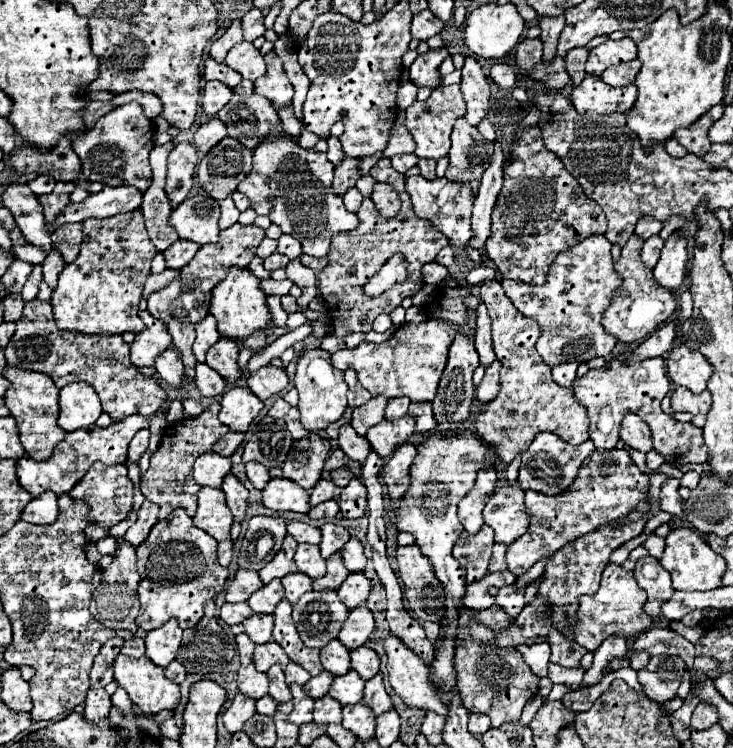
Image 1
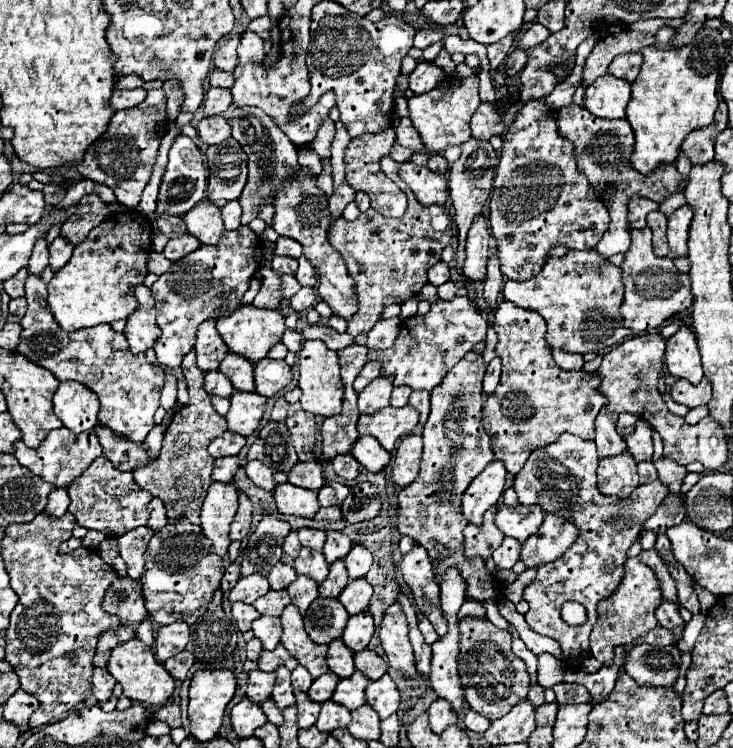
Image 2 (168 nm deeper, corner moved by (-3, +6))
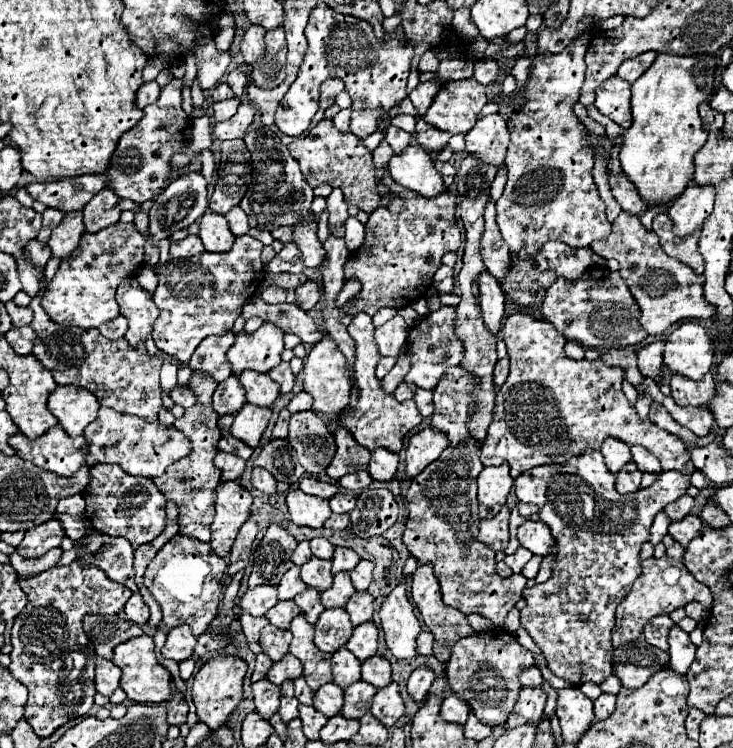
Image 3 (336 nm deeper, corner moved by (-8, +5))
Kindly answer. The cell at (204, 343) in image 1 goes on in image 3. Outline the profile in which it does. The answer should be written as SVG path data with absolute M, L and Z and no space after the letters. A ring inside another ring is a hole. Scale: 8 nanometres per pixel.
M228 331L226 335L218 335L218 337L206 337L198 345L198 351L194 351L194 355L190 357L188 365L194 371L208 373L212 379L216 379L216 383L222 383L224 379L228 379L232 375L230 363L226 359L226 351L232 345L234 345L232 331Z

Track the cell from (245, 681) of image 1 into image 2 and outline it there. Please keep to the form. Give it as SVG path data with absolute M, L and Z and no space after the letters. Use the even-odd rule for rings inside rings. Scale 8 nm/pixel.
M251 670L249 672L249 682L247 682L247 696L261 704L267 700L273 692L275 686L275 672L263 672L263 670Z

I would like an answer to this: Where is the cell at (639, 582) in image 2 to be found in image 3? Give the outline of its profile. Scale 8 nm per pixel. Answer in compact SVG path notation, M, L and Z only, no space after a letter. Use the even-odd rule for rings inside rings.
M668 555L656 559L644 559L642 561L642 573L634 581L628 597L622 599L622 603L616 609L616 625L612 629L612 641L614 647L622 643L636 641L642 635L642 627L656 615L668 615L678 607L686 607L690 601L698 601L704 605L704 609L712 607L712 593L706 585L698 583L688 572L680 559L670 559Z

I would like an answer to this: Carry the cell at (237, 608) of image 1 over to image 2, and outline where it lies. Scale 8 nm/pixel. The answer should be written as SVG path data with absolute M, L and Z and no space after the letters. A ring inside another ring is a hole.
M243 602L231 604L231 614L233 614L233 618L235 618L235 622L237 622L237 628L239 628L241 632L249 630L249 628L251 628L251 622L261 616L261 614L257 614L257 610L255 610L251 604L243 604Z

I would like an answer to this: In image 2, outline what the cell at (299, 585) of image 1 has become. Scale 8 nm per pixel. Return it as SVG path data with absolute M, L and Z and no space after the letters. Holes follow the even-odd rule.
M301 574L301 576L287 588L287 592L289 592L293 604L299 608L301 614L305 614L307 608L309 608L309 602L313 602L313 600L319 596L317 588L319 588L317 582L305 578L303 574Z

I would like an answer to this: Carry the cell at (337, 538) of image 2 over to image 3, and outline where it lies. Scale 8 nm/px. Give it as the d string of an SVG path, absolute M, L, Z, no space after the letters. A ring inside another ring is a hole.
M336 547L334 557L332 557L332 575L340 573L340 571L352 571L358 565L360 557L356 551L346 549L346 547Z

